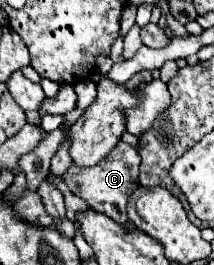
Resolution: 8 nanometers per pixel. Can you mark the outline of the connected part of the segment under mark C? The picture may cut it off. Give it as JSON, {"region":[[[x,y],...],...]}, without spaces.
{"region":[[[117,143],[111,153],[101,159],[101,163],[97,163],[95,167],[69,167],[69,171],[63,175],[63,181],[67,183],[67,187],[71,189],[73,195],[85,199],[89,203],[89,207],[93,207],[95,211],[115,219],[115,223],[127,223],[127,199],[129,195],[139,187],[139,153],[135,151],[135,147],[127,145],[127,143]]]}

